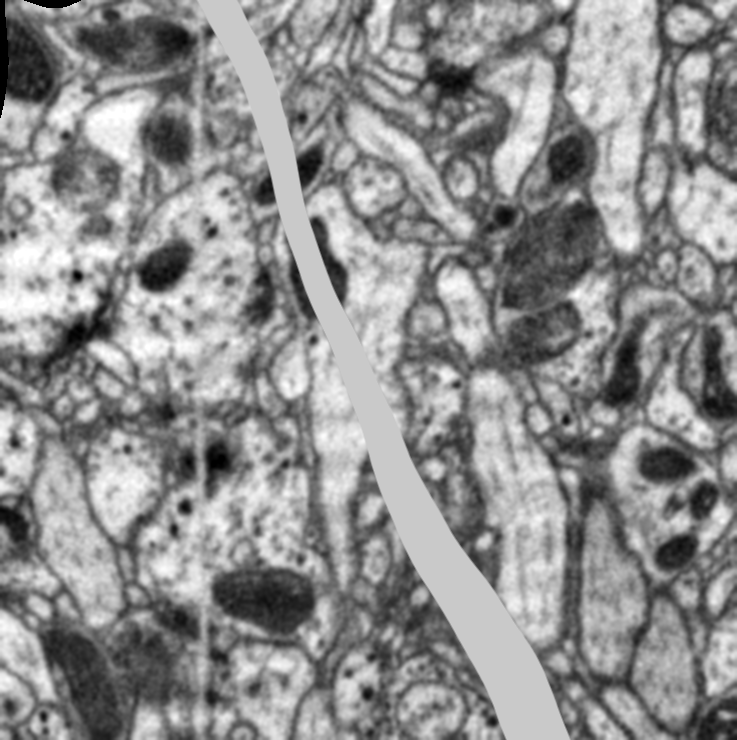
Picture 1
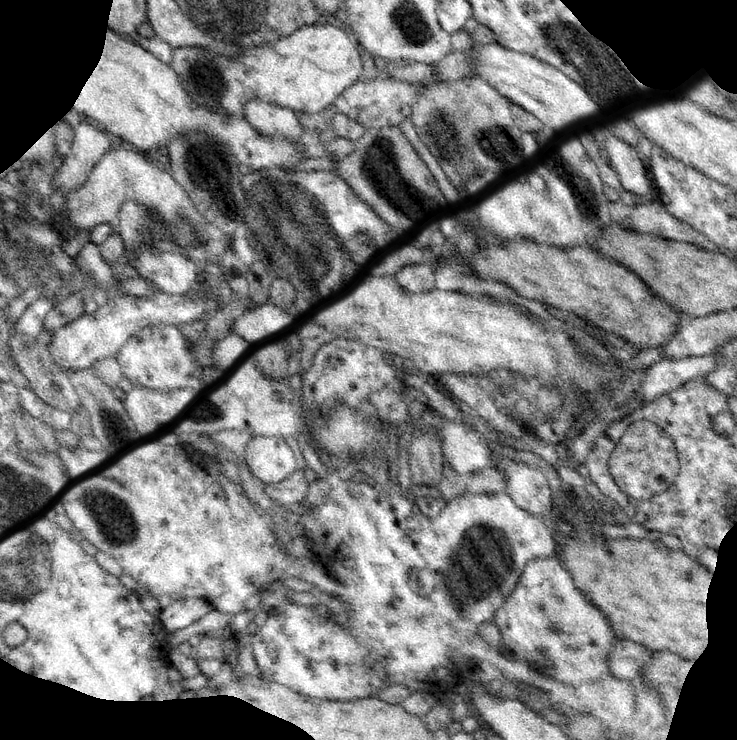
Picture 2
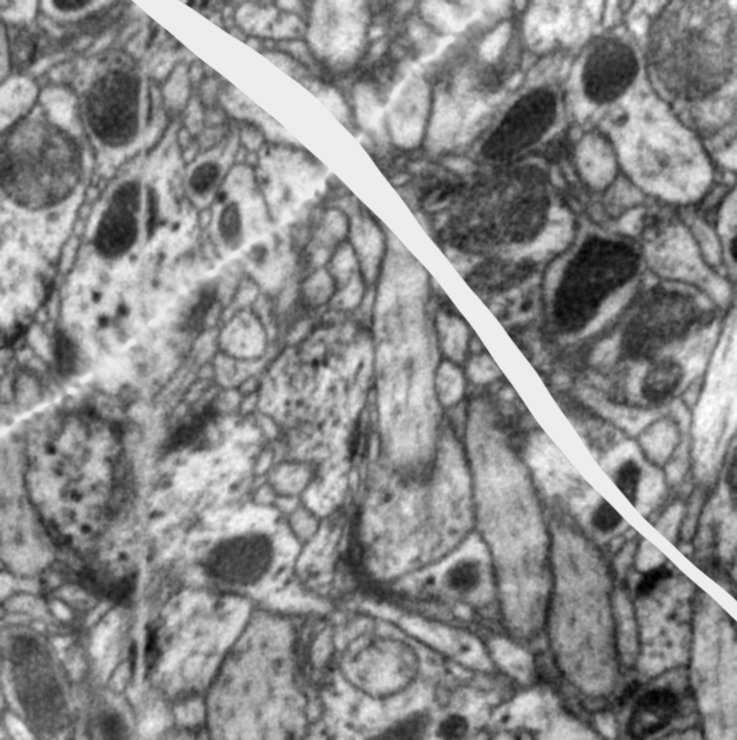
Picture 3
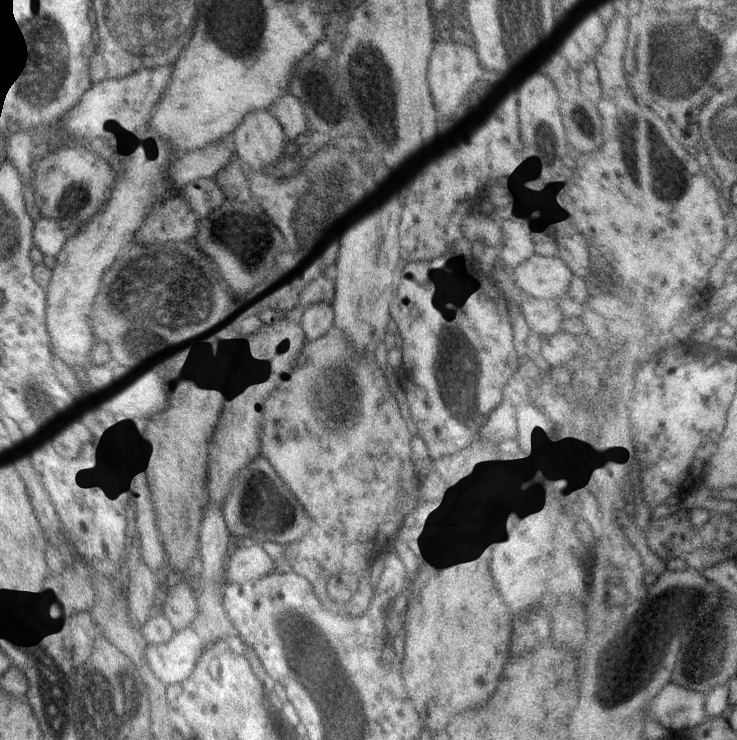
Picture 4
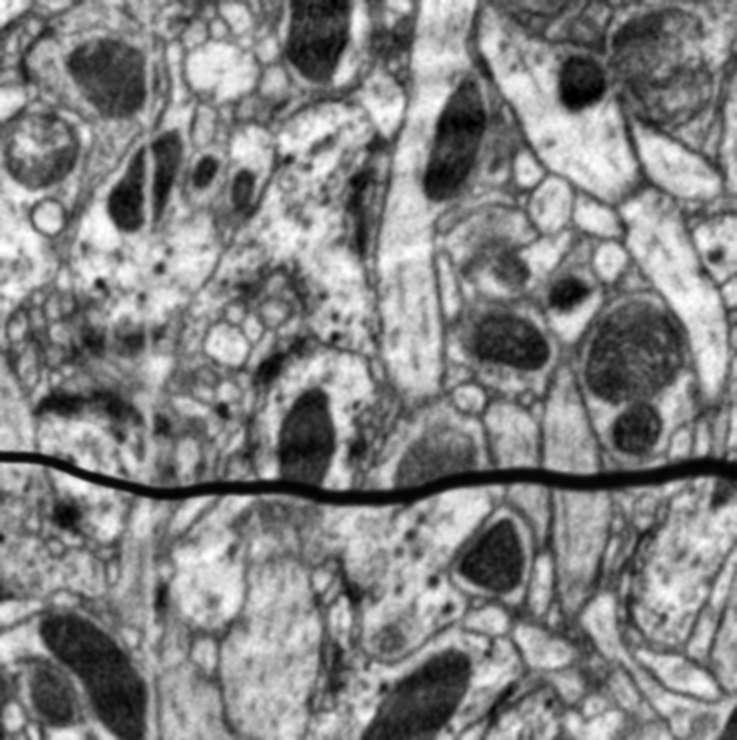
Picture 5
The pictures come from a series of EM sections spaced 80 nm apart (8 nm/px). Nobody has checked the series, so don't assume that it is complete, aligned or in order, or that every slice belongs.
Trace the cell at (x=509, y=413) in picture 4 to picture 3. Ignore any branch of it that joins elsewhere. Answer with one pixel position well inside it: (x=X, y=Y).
(x=294, y=479)

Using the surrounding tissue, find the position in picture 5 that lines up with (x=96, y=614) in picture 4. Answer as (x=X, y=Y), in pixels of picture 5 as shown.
(x=668, y=695)

